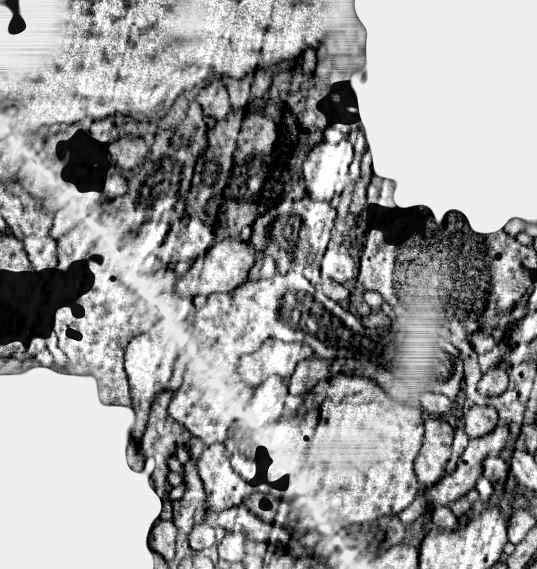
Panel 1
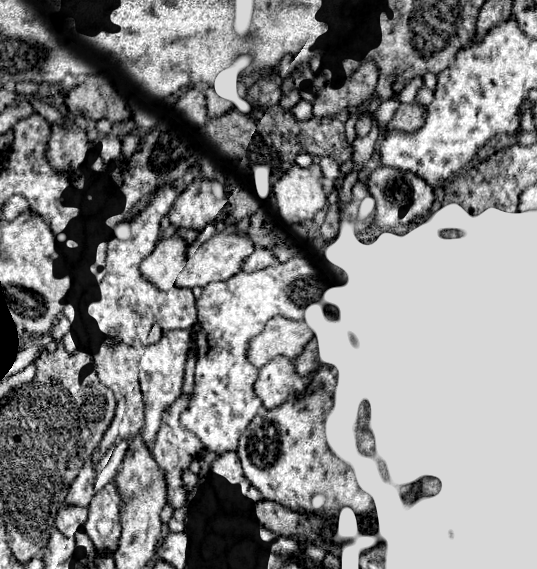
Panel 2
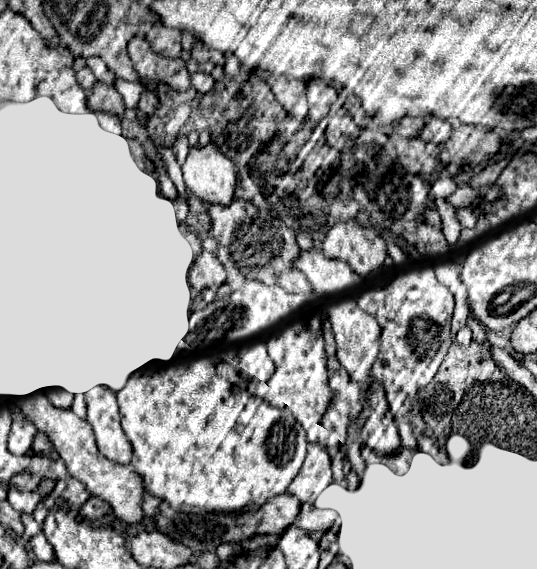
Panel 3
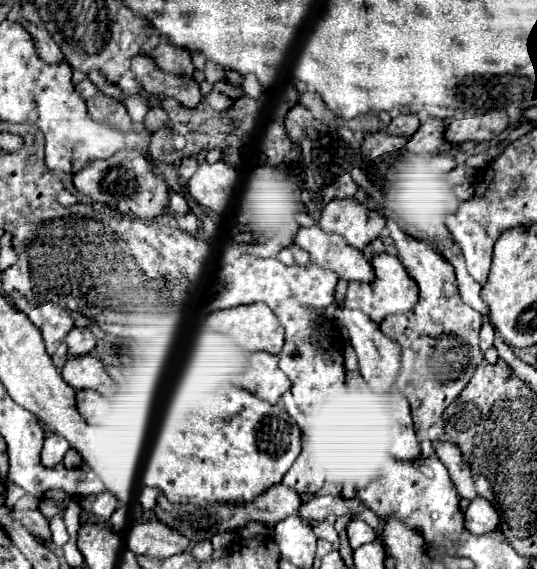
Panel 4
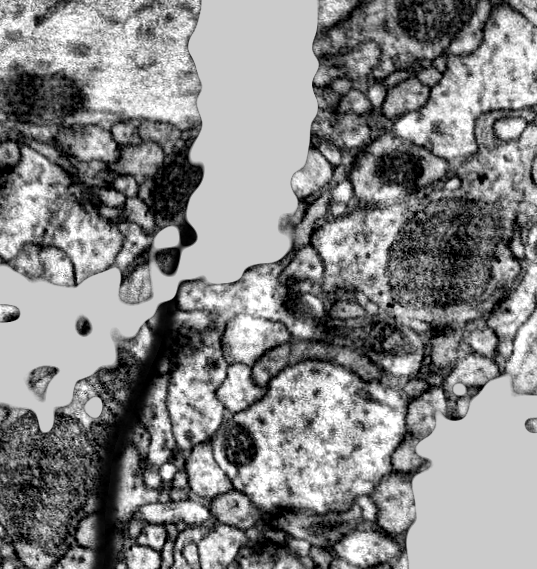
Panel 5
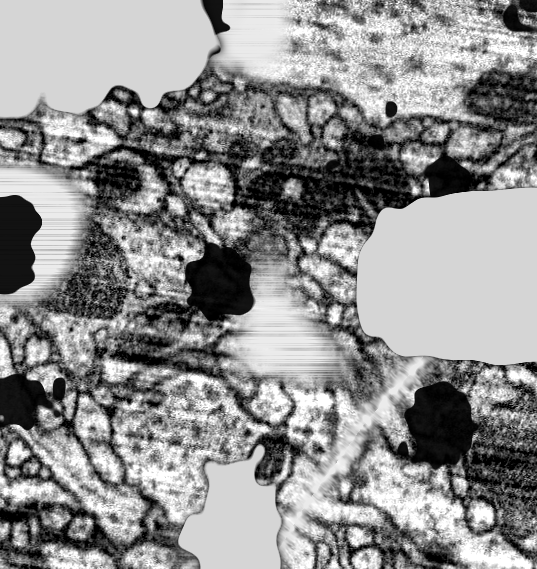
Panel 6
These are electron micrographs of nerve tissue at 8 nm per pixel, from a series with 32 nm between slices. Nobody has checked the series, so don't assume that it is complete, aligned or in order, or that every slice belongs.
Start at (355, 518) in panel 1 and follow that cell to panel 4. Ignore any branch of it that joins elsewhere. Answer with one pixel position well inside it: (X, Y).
(184, 427)

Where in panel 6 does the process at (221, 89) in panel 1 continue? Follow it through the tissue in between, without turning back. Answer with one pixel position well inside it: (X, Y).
(322, 108)

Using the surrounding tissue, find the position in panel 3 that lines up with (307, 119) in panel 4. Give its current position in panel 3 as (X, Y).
(345, 125)

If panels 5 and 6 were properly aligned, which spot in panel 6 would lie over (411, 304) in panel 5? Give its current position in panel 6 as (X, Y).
(106, 313)

